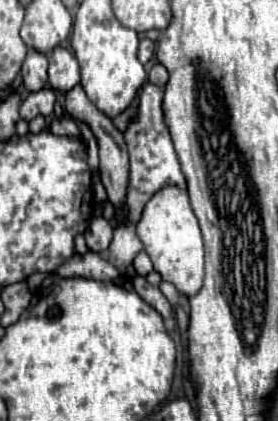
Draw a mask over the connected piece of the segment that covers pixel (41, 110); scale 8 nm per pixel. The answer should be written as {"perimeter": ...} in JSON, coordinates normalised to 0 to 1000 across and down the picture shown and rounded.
{"perimeter":[[[147,211],[147,216],[126,216],[126,221],[97,226],[97,235],[68,254],[68,273],[90,287],[126,283],[133,273],[169,278],[169,273],[191,268],[191,249],[198,249],[191,211]]]}

